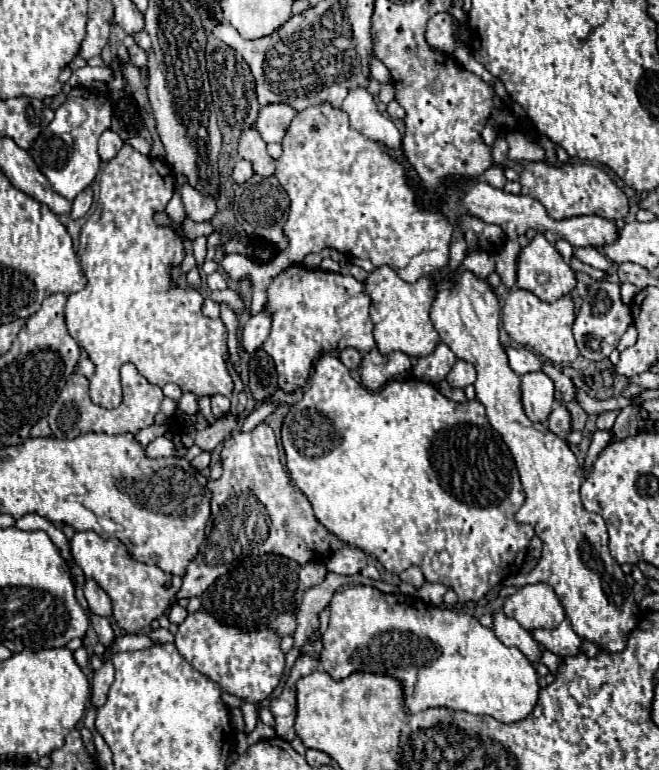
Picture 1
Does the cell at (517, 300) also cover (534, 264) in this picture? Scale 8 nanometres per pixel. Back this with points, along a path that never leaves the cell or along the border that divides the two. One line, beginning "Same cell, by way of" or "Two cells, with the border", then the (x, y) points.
Two cells, with the border (515, 288), (530, 291), (538, 299), (548, 303), (554, 302), (564, 295), (572, 295)

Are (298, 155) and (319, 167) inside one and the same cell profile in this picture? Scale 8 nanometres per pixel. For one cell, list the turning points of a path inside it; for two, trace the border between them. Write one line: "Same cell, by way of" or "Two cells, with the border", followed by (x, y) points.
Same cell, by way of (311, 153)

